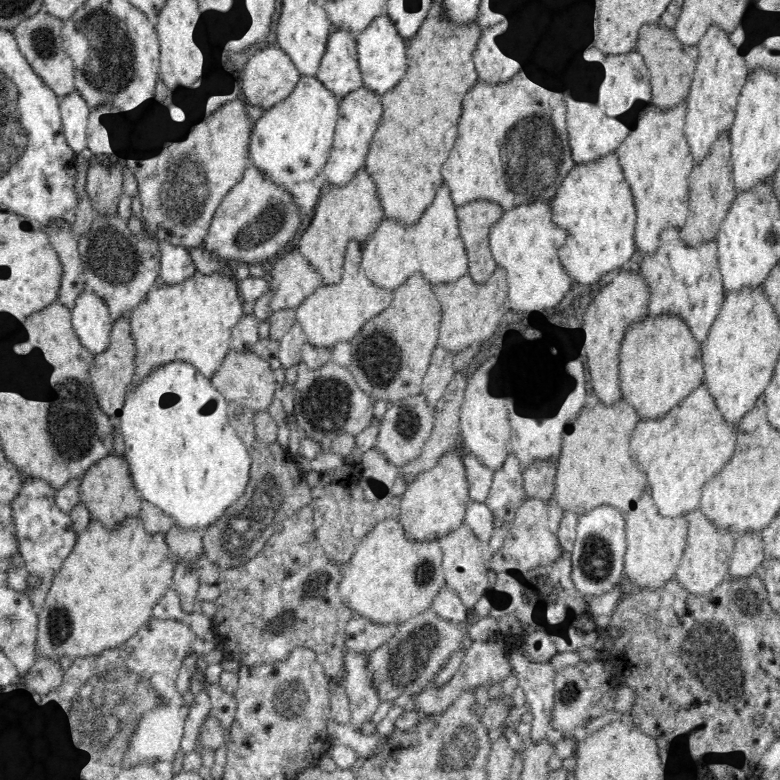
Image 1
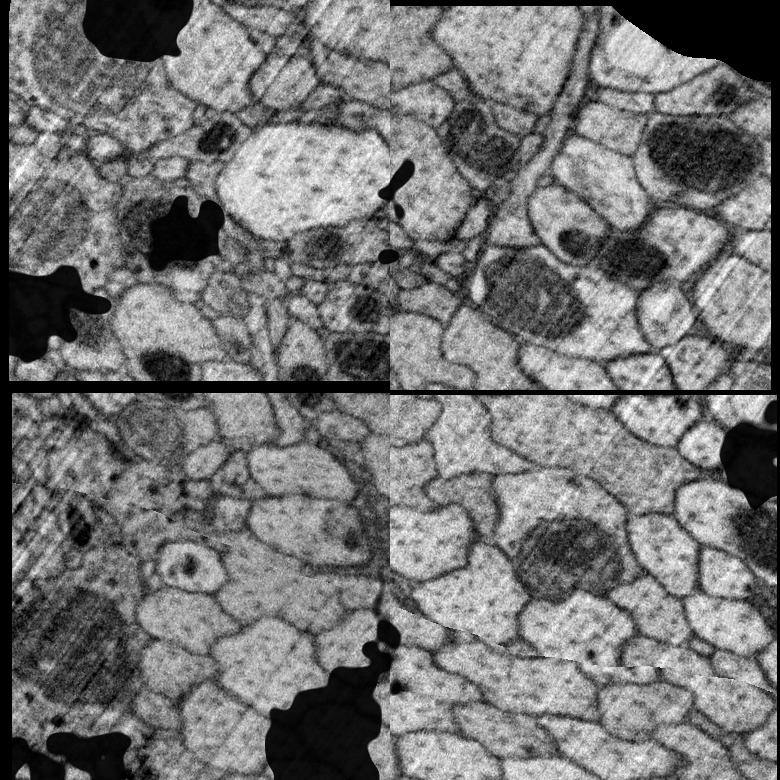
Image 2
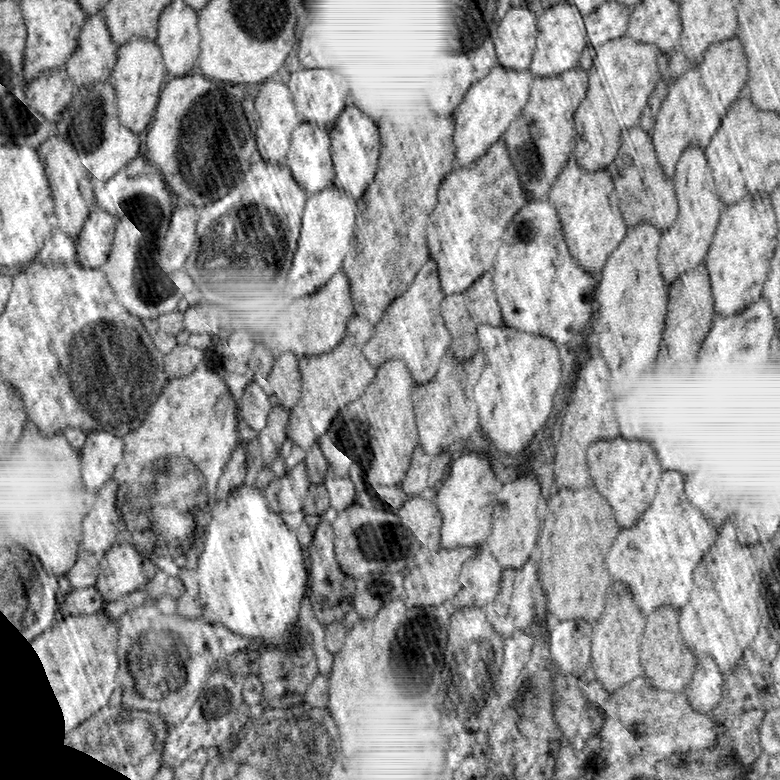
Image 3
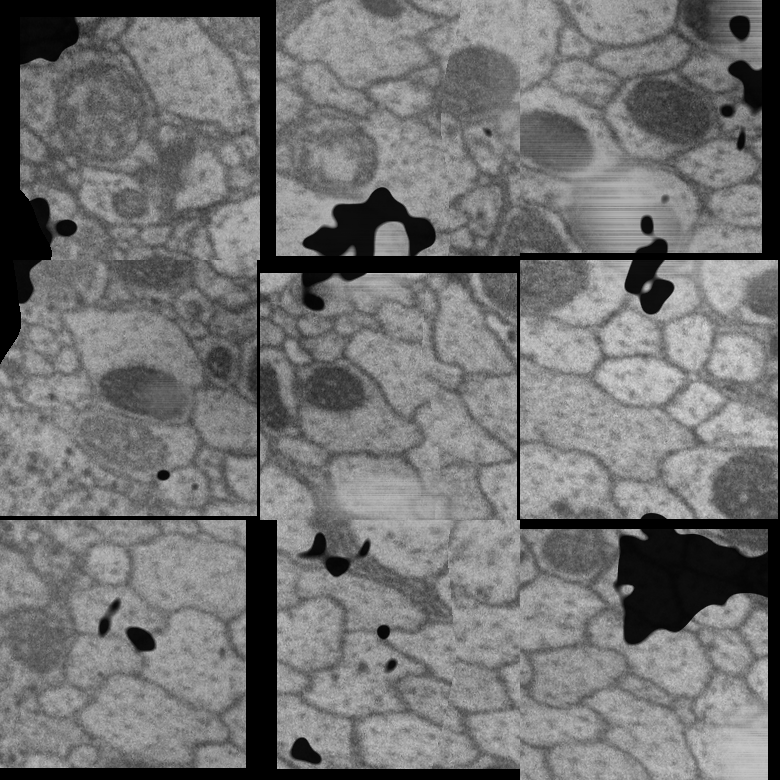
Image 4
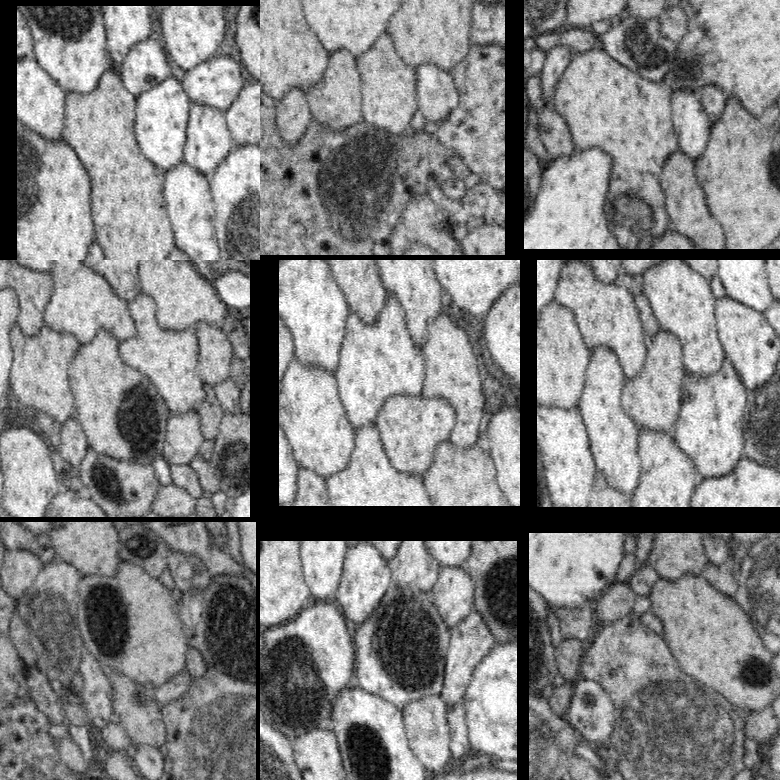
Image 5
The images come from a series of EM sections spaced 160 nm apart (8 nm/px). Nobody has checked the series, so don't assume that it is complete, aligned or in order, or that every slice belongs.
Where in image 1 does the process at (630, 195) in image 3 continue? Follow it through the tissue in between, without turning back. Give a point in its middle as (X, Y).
(671, 66)

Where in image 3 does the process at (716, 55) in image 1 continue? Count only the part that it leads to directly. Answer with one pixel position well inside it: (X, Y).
(681, 248)

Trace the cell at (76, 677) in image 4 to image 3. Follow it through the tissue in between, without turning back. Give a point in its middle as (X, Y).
(667, 663)

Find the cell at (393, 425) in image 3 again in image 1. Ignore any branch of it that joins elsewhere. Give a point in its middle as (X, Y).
(391, 355)

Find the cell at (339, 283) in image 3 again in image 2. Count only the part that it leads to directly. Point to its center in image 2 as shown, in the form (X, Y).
(470, 339)

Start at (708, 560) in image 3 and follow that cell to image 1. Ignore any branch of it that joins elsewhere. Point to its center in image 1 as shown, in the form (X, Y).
(745, 496)

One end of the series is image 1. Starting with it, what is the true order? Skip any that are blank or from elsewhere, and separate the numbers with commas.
1, 2, 5, 4, 3

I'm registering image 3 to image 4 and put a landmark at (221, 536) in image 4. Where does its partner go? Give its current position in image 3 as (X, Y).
(535, 515)

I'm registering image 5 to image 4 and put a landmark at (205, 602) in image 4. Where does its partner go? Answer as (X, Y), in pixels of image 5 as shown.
(408, 15)

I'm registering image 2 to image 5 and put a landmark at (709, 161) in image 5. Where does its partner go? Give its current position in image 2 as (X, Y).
(381, 56)

